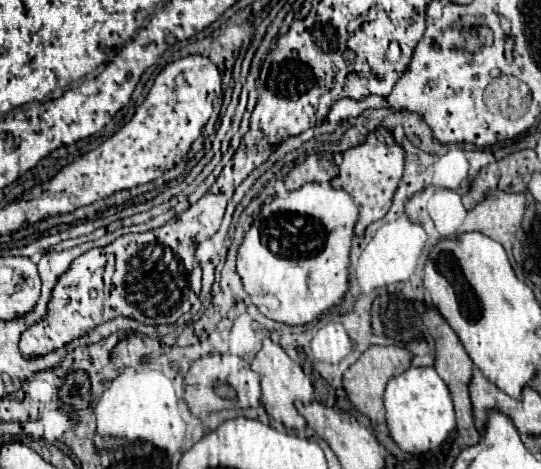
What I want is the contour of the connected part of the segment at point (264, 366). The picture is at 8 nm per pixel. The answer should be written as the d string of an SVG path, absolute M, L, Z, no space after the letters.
M271 338L263 340L263 348L259 350L259 354L255 356L251 368L259 374L261 378L261 404L265 406L267 414L279 422L283 422L287 428L297 428L303 430L305 428L305 418L297 412L295 408L295 400L303 400L305 404L313 398L314 389L311 386L311 380L303 374L301 366L291 360L283 348L275 342L271 342Z

